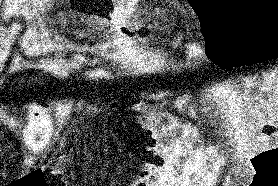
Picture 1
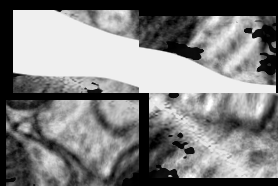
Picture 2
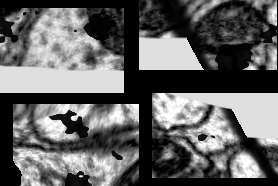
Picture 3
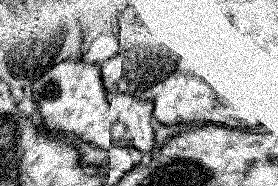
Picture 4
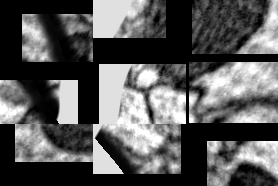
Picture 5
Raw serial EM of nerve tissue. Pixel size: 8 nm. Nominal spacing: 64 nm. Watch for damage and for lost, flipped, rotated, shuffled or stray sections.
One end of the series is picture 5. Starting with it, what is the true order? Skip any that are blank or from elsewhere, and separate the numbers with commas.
5, 4, 3, 2, 1

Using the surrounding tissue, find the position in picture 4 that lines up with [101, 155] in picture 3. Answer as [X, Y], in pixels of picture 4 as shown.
[203, 137]

